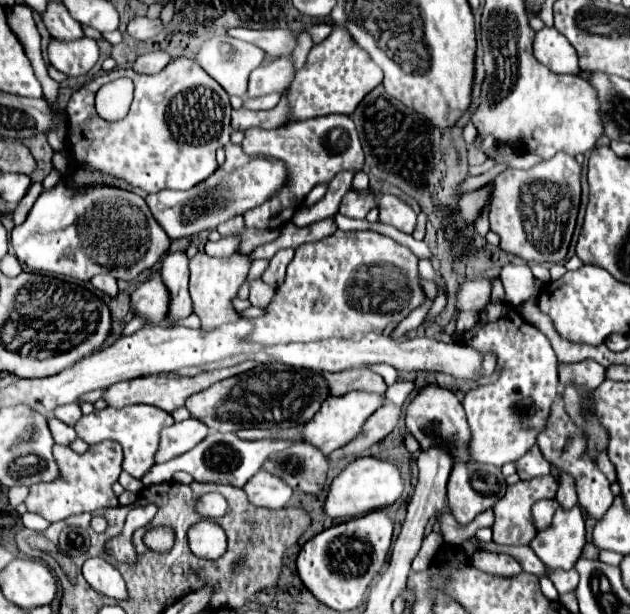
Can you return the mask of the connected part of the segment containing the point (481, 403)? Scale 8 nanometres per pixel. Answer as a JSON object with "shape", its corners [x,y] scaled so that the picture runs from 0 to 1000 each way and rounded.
{"shape":[[[776,493],[763,507],[760,526],[738,539],[735,555],[763,575],[786,572],[789,594],[795,594],[795,614],[789,624],[757,630],[738,643],[738,669],[748,702],[741,721],[744,744],[760,754],[795,761],[824,748],[849,721],[856,699],[862,699],[875,653],[890,634],[884,617],[884,578],[871,552],[840,529],[808,493]]]}

